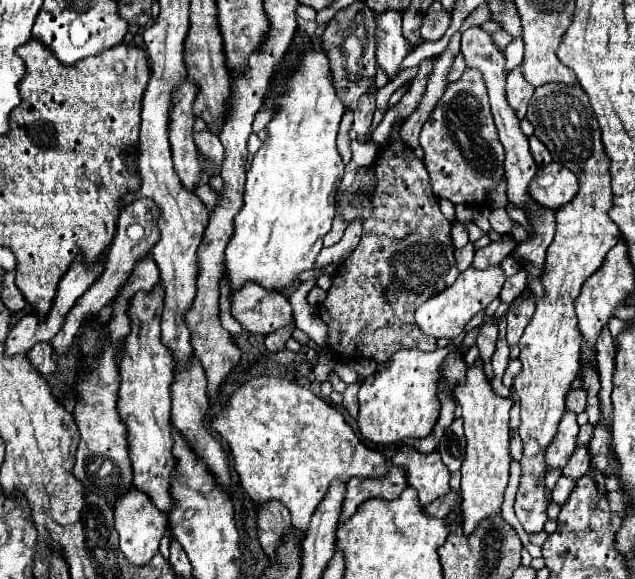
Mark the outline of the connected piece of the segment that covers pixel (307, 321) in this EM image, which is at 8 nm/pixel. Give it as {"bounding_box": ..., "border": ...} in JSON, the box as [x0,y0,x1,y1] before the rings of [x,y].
{"bounding_box":[289,281,327,347],"border":[[[305,281],[297,287],[297,291],[291,295],[289,303],[293,305],[295,323],[301,331],[305,331],[319,347],[327,345],[327,325],[319,317],[319,313],[307,303],[307,293],[315,285],[315,281]]]}

